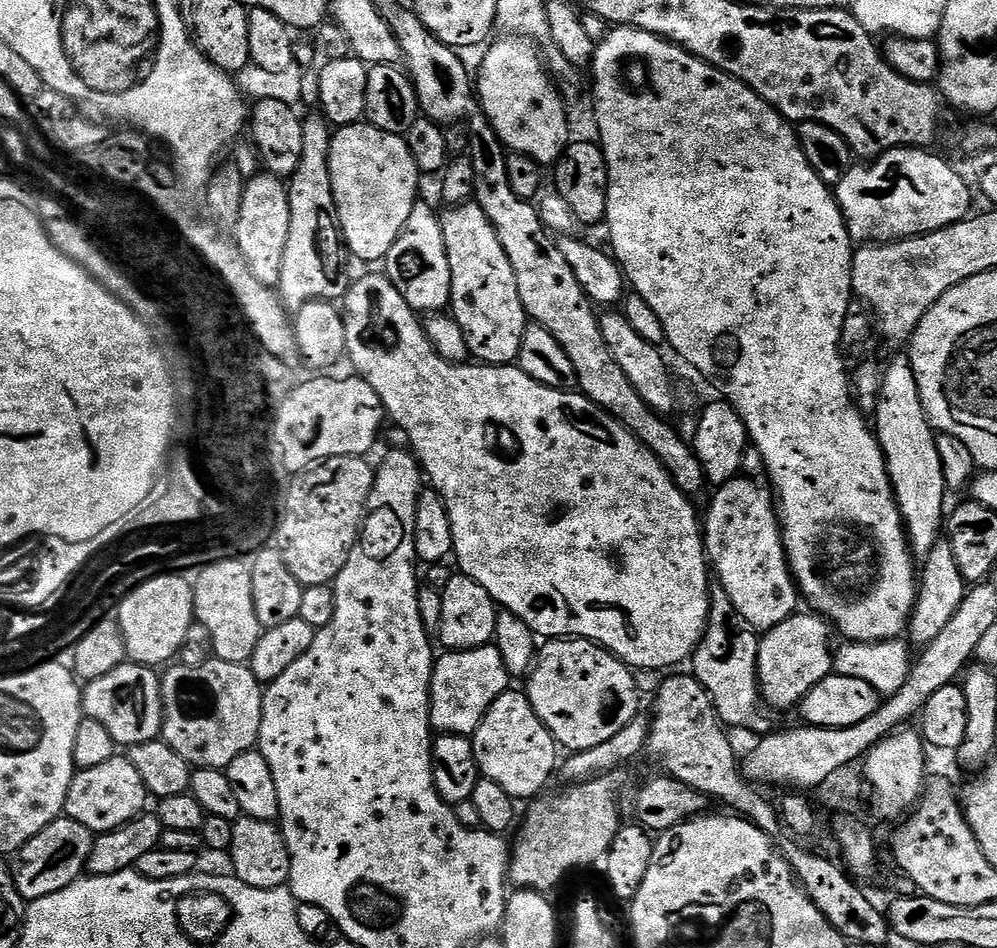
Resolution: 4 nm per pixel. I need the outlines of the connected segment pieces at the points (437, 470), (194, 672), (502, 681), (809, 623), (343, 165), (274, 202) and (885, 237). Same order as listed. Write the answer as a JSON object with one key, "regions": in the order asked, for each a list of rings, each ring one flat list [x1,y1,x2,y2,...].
{"regions":[[[383,274,371,275,361,280,355,281,348,289,348,295,342,301,342,311,344,313,344,325,346,326,346,353,347,359,352,359,352,364,356,367,355,375,359,379,365,380,374,388,374,392,381,399,385,413,393,420,402,431,408,435,411,451,420,462,423,475,432,479,431,487,434,491,444,499,444,504,448,508,448,517,450,518,450,526,452,527,452,550,454,560,460,563,459,571,463,575,469,576,474,582,482,585,487,592,492,595,492,599,503,611,518,614,518,618,522,618,522,622,526,622,526,626,530,626,532,631,540,638,575,638,578,640,591,640,593,644,598,644,602,648,607,648,612,655,623,660,625,664,633,669,654,668,661,670,672,670,675,664,680,664,689,659,700,647,700,640,704,637,704,631,708,628,708,615,712,609,712,590,713,585,708,584,708,576,710,580,710,561,707,552,704,550,704,534,702,531,702,520,698,515,696,517,696,508,692,505,693,501,682,491,674,481,666,469,664,463,657,458,645,444,641,444,637,440,632,431,625,424,618,422,606,410,602,410,589,396,585,396,579,390,571,392,563,392,561,388,551,388,550,386,542,386,542,382,534,382,534,378,530,378,530,374,526,374,519,366,493,366,490,364,482,364,476,362,465,362,462,364,453,364,441,358,436,353,434,346,429,342,428,336,424,332,424,326,421,317,406,302,406,298,402,298,402,294,398,294,398,290,388,281,388,277]],[[210,658,198,666,171,665,161,677,163,694,164,726,161,732,165,743,186,758,194,768,219,768,226,770,238,754,251,751,258,743,261,732,264,688,254,678,251,667]],[[492,644,481,648,443,653,445,656,435,661,432,669,432,709,430,718,437,733,449,736,471,737,484,721,484,716,503,692,509,691,510,677,502,654]],[[808,610,801,611,760,636,760,694,769,709,795,709,806,698,806,694,810,694,810,690,822,682,822,678,833,675,832,636,834,637,832,625,823,616]],[[367,122,335,129,330,146,330,182,334,190,340,230,351,255,366,261,383,261,390,246,394,246,394,242,404,233,410,210,414,210,418,203,416,191,420,188,420,180,422,173,416,169,405,137,383,132]],[[271,174,263,175,256,176,253,180,251,177,245,183,242,210,234,229,234,241,258,282,276,286,282,278,286,238,290,238,290,202,285,181]],[[895,148,894,150,890,150,889,152,884,152,881,156,876,157,875,160,868,162,860,162,857,163,849,172,846,174,846,178,842,178,842,182,840,184,835,185,834,195,836,197,836,201,840,204,840,209,842,210,842,214,844,215,844,223,848,226,848,232,852,236,853,241,857,245,867,246,869,244,890,244,893,240,908,240,912,236,924,236,927,232,937,232,938,230,942,230,946,226,950,226,951,224,957,224,959,220,967,220,969,219,970,213,973,211,972,208,972,192,968,189,968,184,963,180,962,177,959,176,958,173,955,172,954,169,951,168,950,165,947,164,946,161,943,160,940,156,935,156,934,153,928,152,932,150,925,150,924,148]]]}

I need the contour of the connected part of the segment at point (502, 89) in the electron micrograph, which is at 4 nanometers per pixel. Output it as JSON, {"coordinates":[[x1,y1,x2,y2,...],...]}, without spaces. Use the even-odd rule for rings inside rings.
{"coordinates":[[527,36,503,37,484,56,478,72,478,103,496,137,504,143,508,152,521,152,534,158,541,166,555,165,556,161,564,155,565,148,570,143,568,137,568,112,564,109,564,100,560,97,558,89,552,85,553,77,546,67,545,57,540,56,537,41,528,39]]}

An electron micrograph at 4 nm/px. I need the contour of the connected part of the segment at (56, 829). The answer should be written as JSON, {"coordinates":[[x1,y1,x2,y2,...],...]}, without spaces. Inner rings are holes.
{"coordinates":[[67,818,50,822,46,830,30,838,30,842,26,842,18,853,20,861,17,862,16,868,14,864,14,875,20,897,26,902,46,898,50,894,58,894,58,890,81,879,88,867,93,839,94,834,86,830,82,822,74,822]]}

